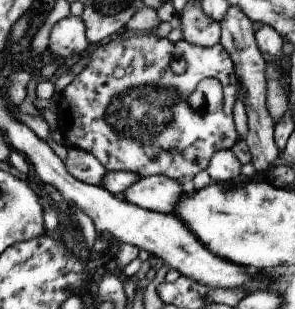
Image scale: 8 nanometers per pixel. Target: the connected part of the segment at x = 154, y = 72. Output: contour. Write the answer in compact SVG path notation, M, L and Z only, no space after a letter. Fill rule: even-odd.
M142 32L142 34L138 33L138 35L122 40L113 36L111 39L103 41L101 44L92 46L88 51L90 51L90 58L87 64L82 68L82 71L74 76L74 79L62 89L62 92L58 93L59 100L57 102L56 112L57 130L65 138L64 145L66 148L76 148L90 153L90 155L96 157L96 159L104 165L104 169L107 171L130 171L130 173L136 173L140 178L152 175L164 175L164 177L170 177L174 179L174 181L178 181L178 183L188 185L198 171L205 170L210 157L212 157L216 151L231 149L235 142L240 139L236 134L232 120L232 106L234 105L234 101L236 101L236 94L239 92L239 84L230 57L219 44L211 47L199 47L191 45L183 40L172 43L166 39L166 37L160 38L155 33L146 34ZM174 59L182 59L182 61L186 63L186 69L184 69L182 73L178 73L178 75L170 71L170 63L172 63ZM206 77L220 81L223 93L222 103L214 114L198 115L186 105L186 99L188 99L190 93L194 91L196 83L198 83L200 79L205 79Z

